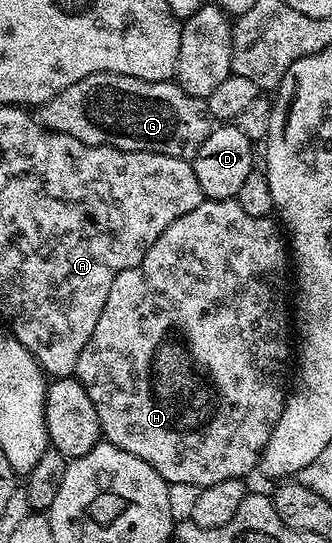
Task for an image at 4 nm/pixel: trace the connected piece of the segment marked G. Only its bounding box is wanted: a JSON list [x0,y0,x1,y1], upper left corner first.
[35,72,215,161]

